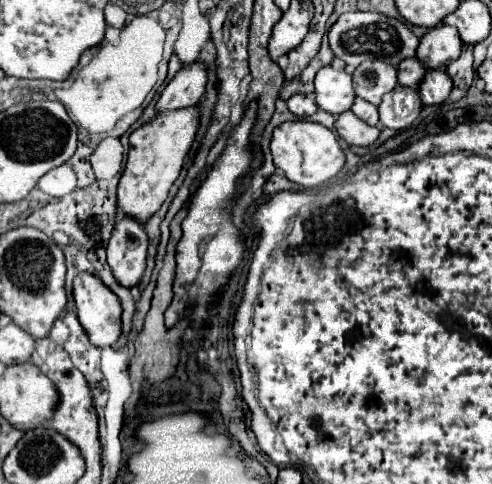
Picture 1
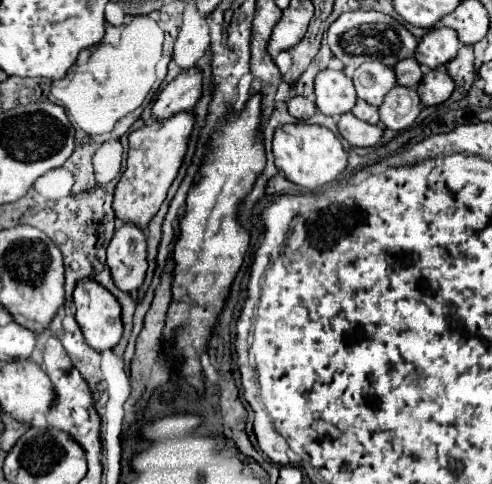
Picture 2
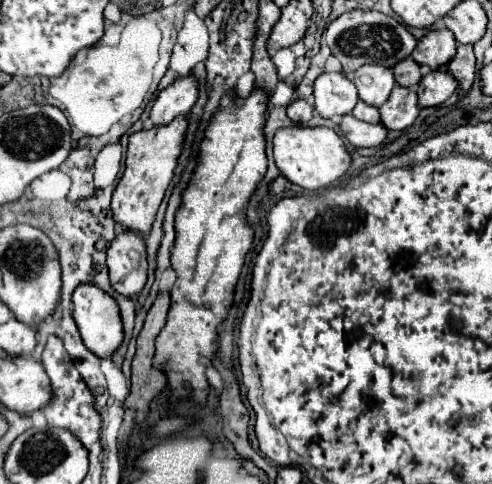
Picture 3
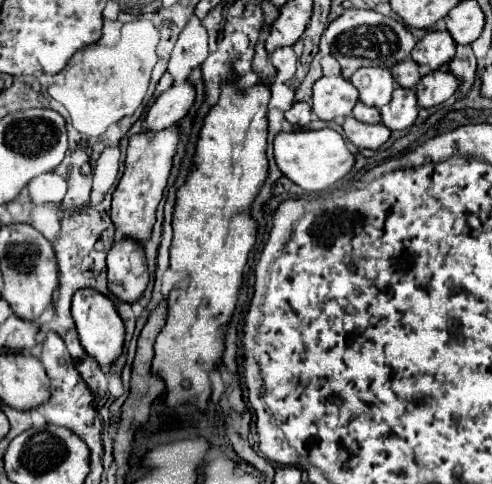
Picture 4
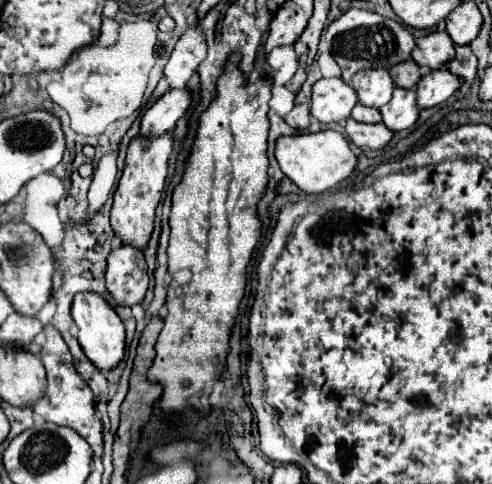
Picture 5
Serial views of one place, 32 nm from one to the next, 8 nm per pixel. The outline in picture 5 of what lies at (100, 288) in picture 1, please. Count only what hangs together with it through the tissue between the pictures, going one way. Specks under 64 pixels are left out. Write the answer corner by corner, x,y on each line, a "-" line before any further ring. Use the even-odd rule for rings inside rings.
78,292
72,302
72,318
78,326
78,342
92,364
100,370
114,368
124,356
124,324
110,302
94,292

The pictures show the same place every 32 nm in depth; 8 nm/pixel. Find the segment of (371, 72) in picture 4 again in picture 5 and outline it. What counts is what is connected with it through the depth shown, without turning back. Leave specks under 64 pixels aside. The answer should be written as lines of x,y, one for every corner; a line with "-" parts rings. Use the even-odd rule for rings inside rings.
382,68
356,72
352,78
352,86
358,92
358,100
364,106
374,106
374,108
384,106
392,98
392,90
394,90
394,82
388,70

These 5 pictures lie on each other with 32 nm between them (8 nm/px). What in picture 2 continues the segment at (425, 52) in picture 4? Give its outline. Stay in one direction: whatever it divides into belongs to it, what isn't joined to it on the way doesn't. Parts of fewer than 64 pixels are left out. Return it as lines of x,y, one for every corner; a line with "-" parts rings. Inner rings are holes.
432,28
416,48
416,60
428,68
446,66
448,60
456,58
460,40
452,28

